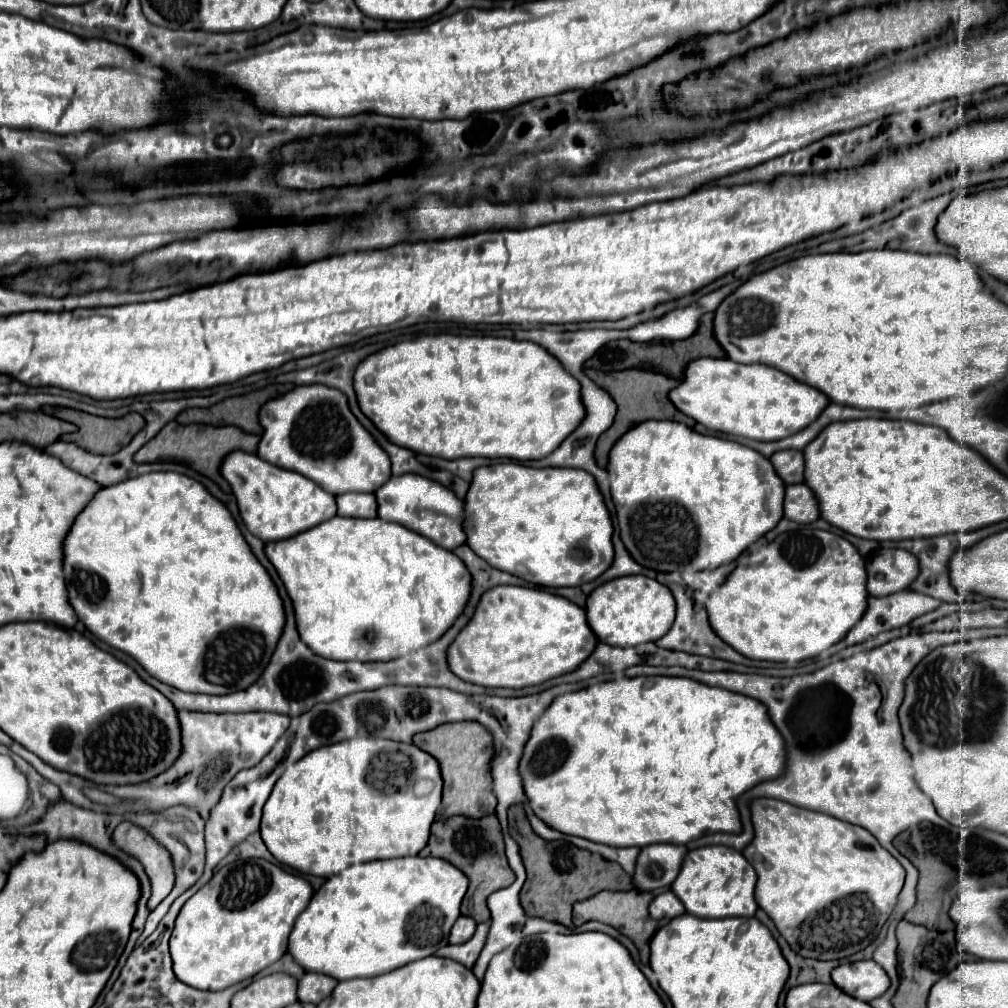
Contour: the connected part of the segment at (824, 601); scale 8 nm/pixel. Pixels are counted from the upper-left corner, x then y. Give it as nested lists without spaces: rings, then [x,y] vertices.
[[[800,528],[796,532],[780,534],[768,546],[756,550],[746,566],[738,566],[728,576],[728,582],[712,592],[708,614],[720,638],[724,638],[734,650],[740,650],[746,658],[800,662],[834,646],[852,630],[852,626],[856,626],[856,622],[860,622],[868,606],[866,582],[866,562],[846,538],[826,530]]]

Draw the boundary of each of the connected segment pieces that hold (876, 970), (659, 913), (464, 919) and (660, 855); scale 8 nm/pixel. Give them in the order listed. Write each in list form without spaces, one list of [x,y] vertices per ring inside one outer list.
[[[874,960],[842,964],[832,970],[834,984],[850,996],[870,1002],[890,988],[890,978]]]
[[[670,890],[668,892],[662,892],[660,896],[656,896],[654,902],[650,904],[650,916],[656,918],[656,920],[676,918],[676,916],[680,916],[684,912],[686,912],[684,904]]]
[[[460,916],[456,920],[456,926],[452,928],[450,944],[464,944],[474,936],[474,932],[476,932],[476,920],[468,916]]]
[[[676,844],[644,846],[636,862],[634,886],[644,892],[670,886],[676,880],[686,854],[688,848]]]

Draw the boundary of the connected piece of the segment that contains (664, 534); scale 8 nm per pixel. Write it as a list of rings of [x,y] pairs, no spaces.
[[[648,420],[628,430],[610,450],[608,474],[622,542],[638,564],[656,572],[698,572],[730,564],[784,518],[786,484],[766,456],[732,440],[698,434],[680,422]]]

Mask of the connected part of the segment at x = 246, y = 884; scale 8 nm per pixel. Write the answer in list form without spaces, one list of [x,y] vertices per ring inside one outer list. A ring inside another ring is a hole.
[[[264,858],[236,860],[222,866],[212,876],[212,880],[182,906],[176,918],[176,926],[170,938],[174,974],[178,976],[178,980],[198,990],[224,990],[232,984],[252,978],[254,974],[284,956],[284,952],[288,950],[288,936],[294,928],[294,922],[306,910],[312,894],[314,890],[304,878],[284,872],[280,866]]]

